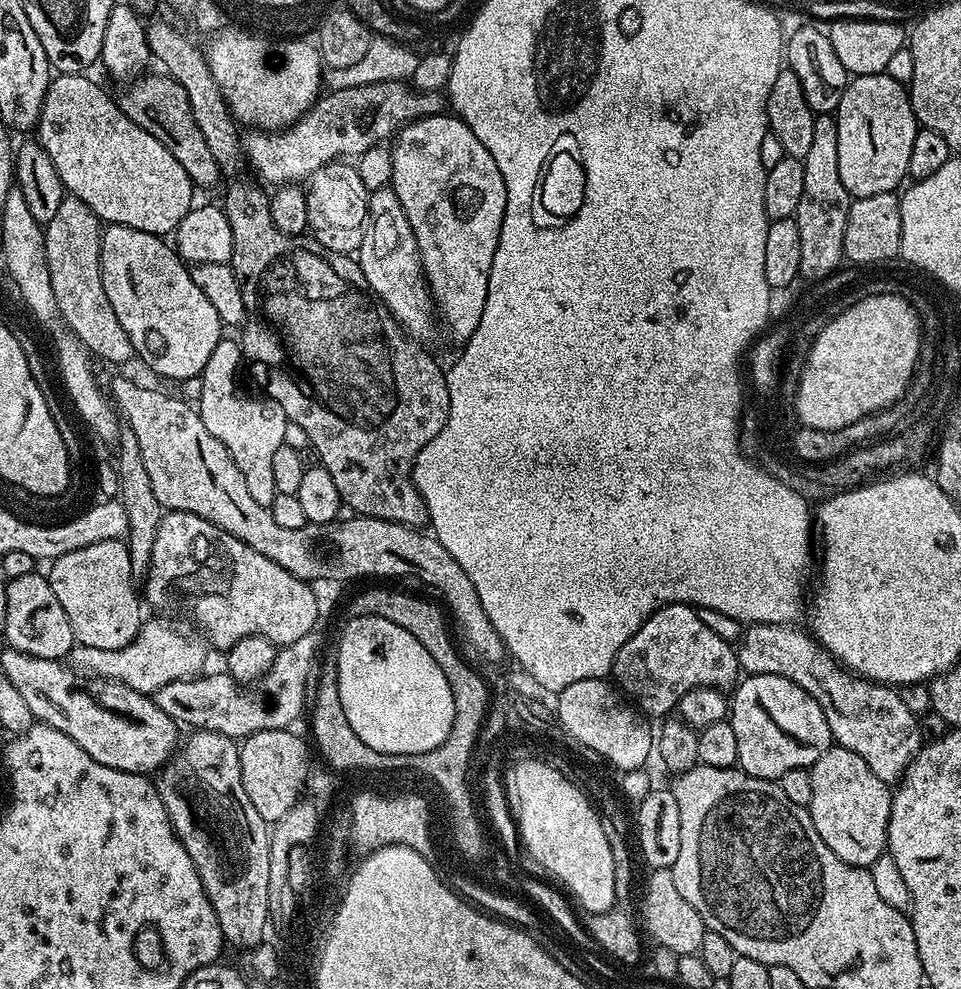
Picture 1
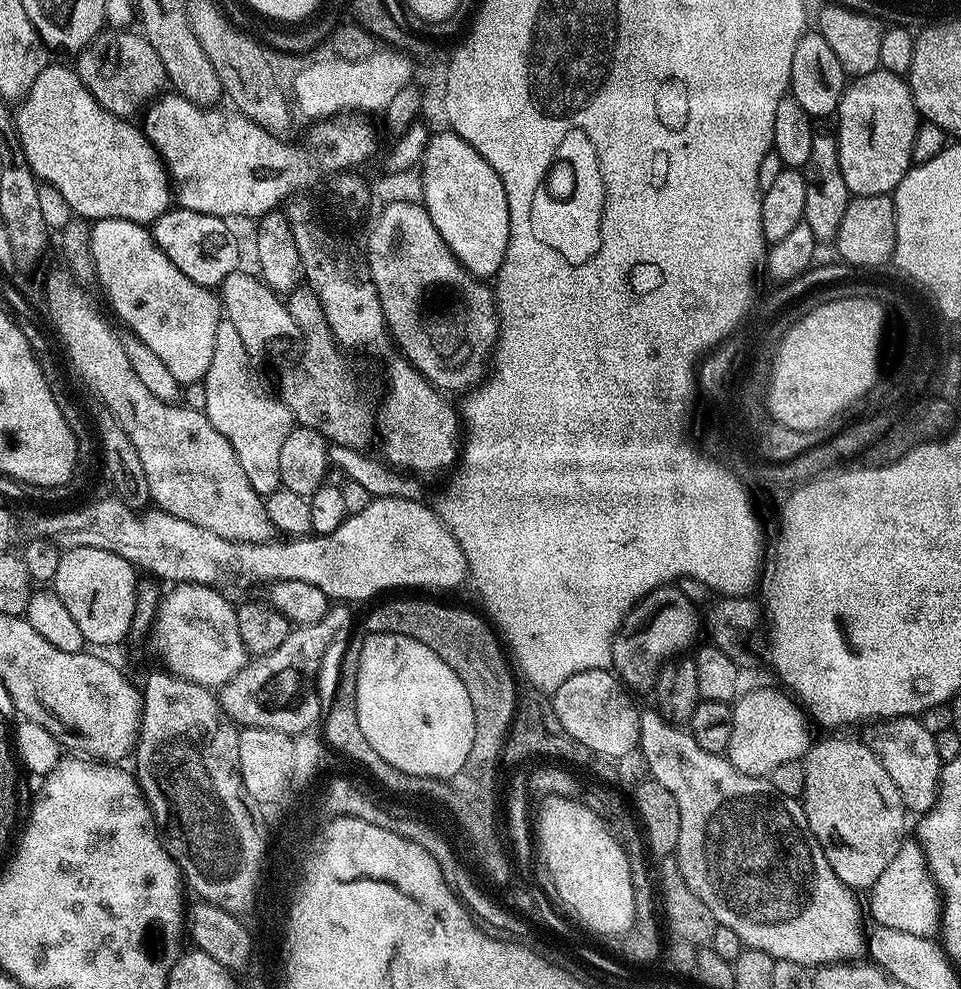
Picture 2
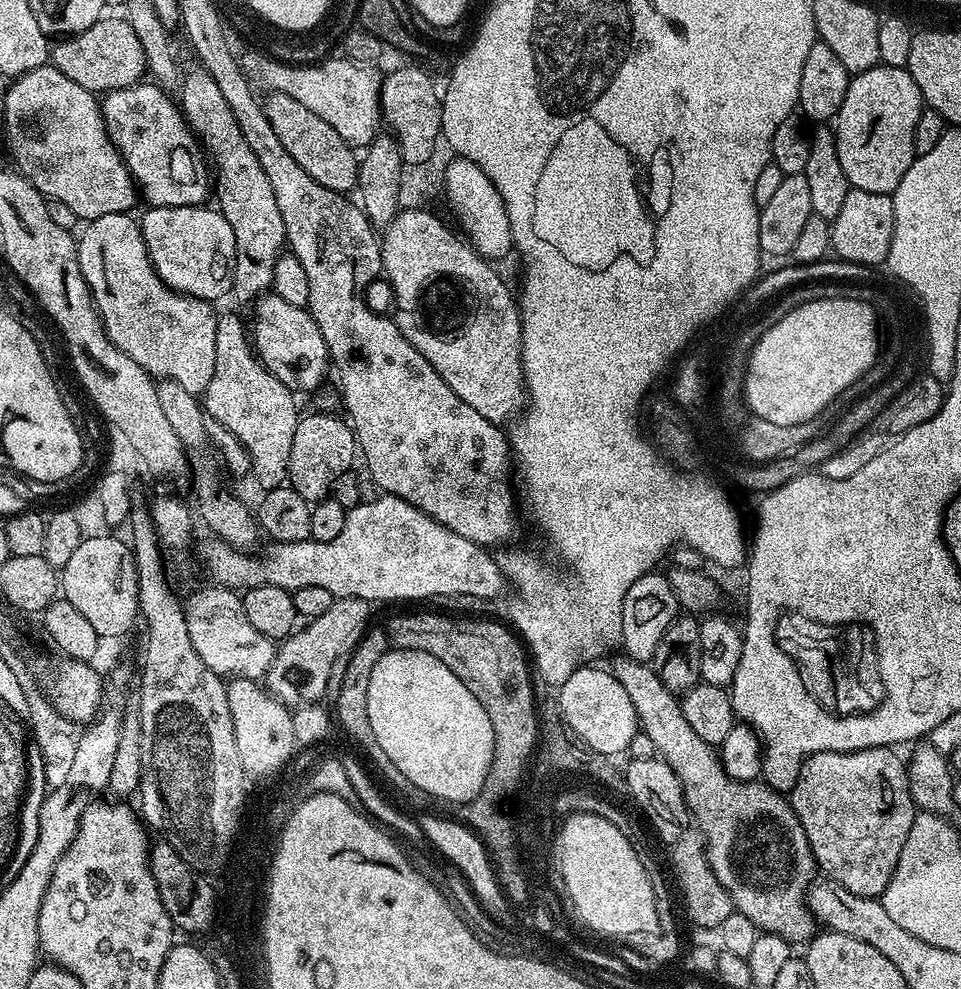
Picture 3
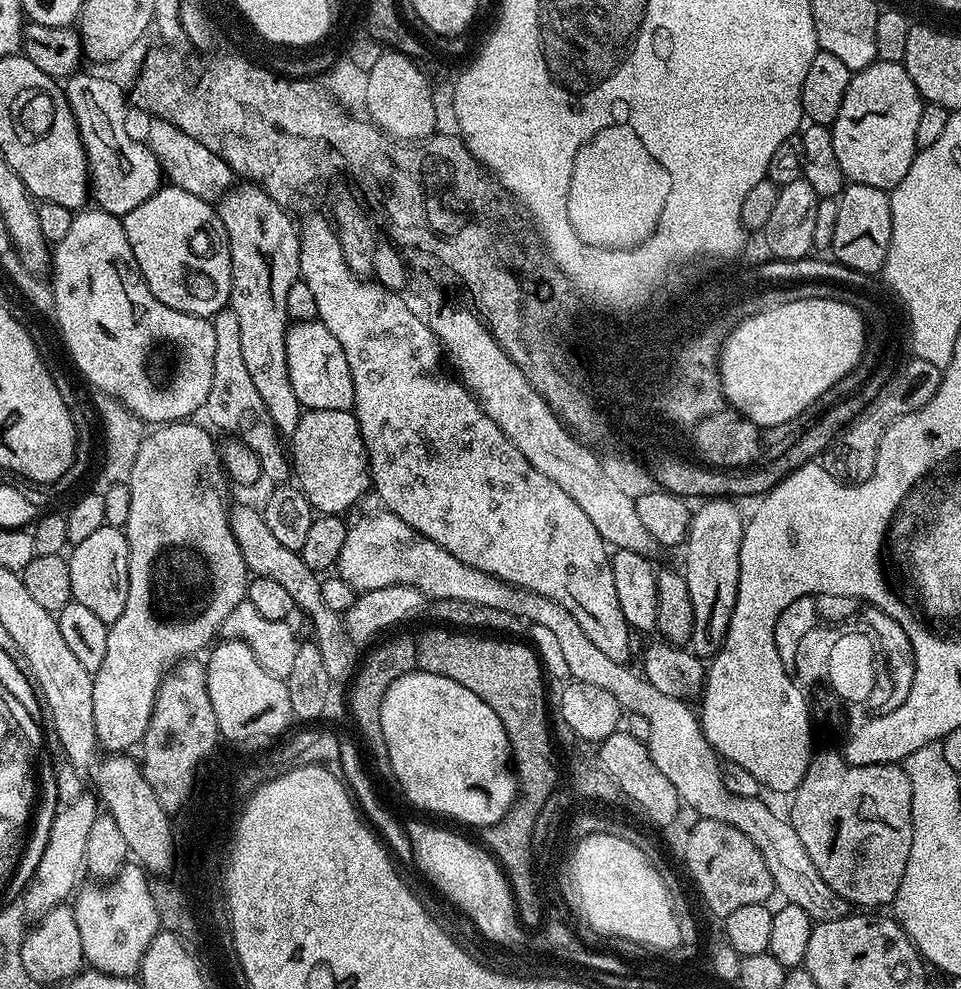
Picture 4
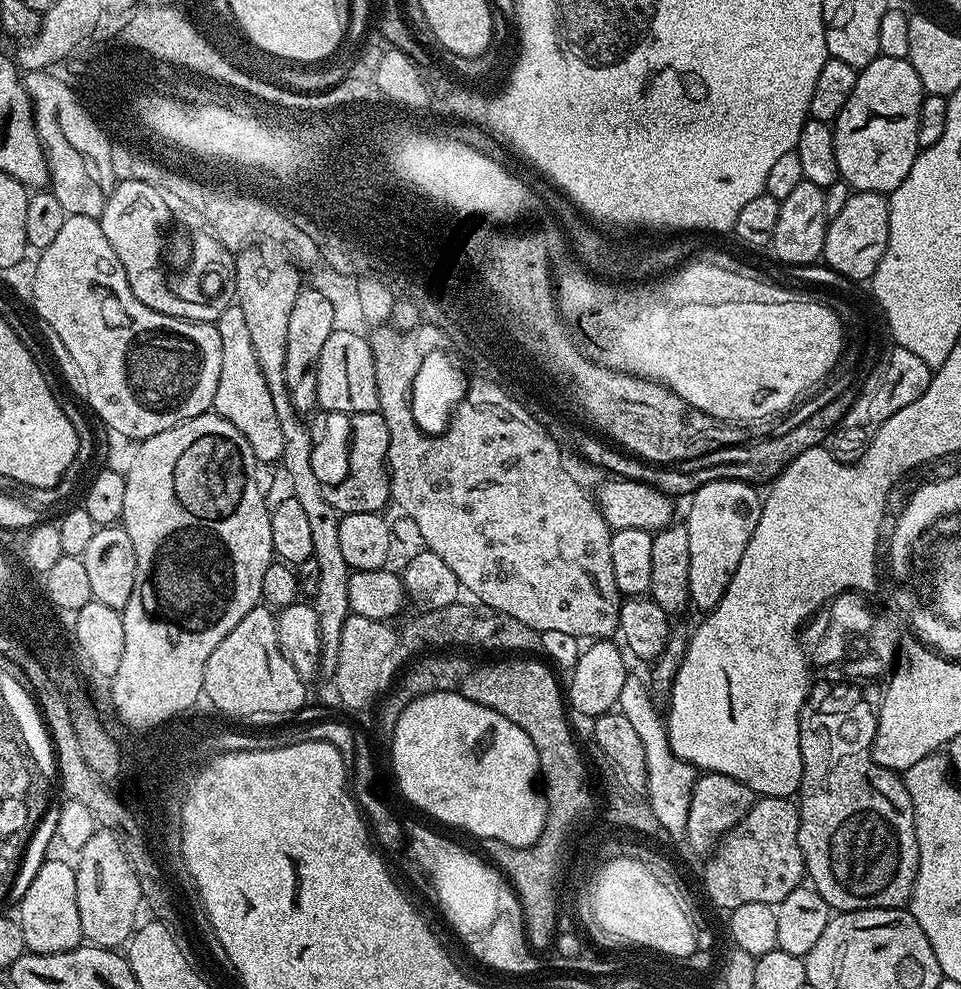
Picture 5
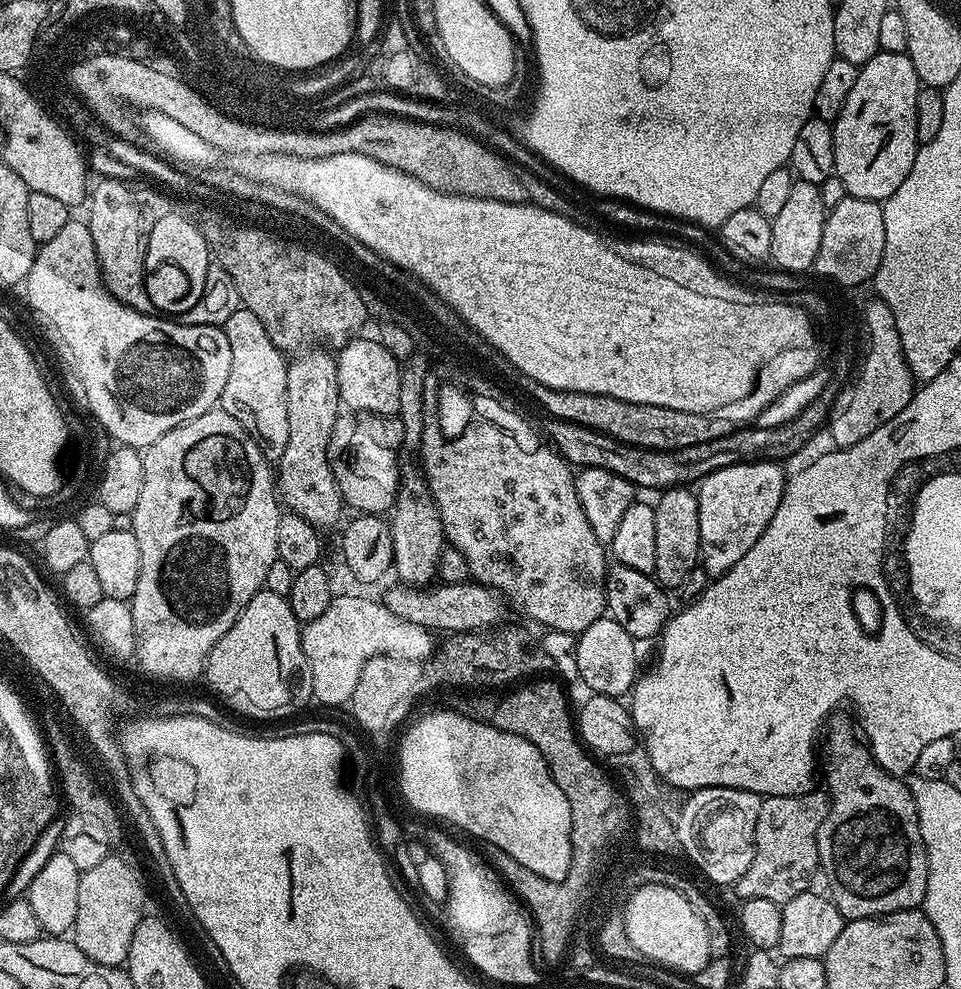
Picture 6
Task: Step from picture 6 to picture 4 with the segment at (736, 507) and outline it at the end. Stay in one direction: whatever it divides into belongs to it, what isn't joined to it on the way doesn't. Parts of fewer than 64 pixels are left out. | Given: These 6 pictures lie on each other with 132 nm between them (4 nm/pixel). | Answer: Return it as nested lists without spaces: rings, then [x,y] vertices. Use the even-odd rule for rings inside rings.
[[[708,498],[700,509],[692,512],[682,571],[690,586],[690,602],[694,602],[694,630],[690,650],[695,656],[711,658],[724,644],[734,602],[738,598],[740,551],[744,537],[745,517],[728,498]]]

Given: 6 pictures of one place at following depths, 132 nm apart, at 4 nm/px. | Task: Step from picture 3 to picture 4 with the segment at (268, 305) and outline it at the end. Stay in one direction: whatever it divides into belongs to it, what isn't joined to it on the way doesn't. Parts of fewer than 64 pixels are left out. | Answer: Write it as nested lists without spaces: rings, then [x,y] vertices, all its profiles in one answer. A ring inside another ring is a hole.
[[[319,319],[301,320],[293,323],[286,333],[286,366],[290,366],[290,386],[294,386],[294,394],[298,394],[298,402],[305,409],[349,411],[354,405],[354,378],[350,378],[350,362],[346,362],[346,350],[342,350],[342,342],[326,330]]]

